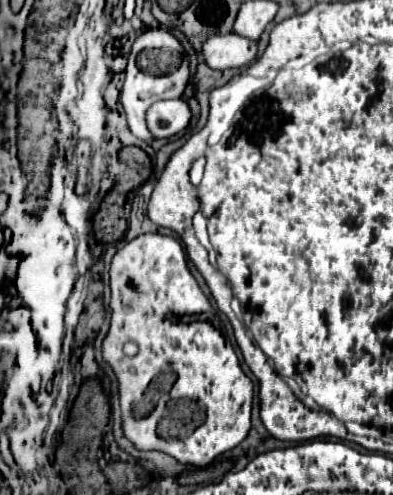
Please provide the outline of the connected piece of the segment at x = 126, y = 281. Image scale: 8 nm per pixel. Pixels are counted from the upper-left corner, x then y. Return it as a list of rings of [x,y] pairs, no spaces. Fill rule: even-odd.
[[[164,234],[136,236],[114,254],[110,262],[110,288],[112,330],[108,330],[104,338],[106,346],[102,342],[102,358],[114,370],[118,380],[124,436],[138,450],[158,450],[176,458],[180,464],[192,466],[208,466],[216,456],[238,446],[250,430],[250,410],[254,396],[252,380],[242,372],[238,356],[230,342],[212,326],[210,318],[206,316],[212,312],[212,304],[200,290],[196,278],[190,274],[180,242]],[[126,340],[138,342],[138,356],[130,358],[122,352]]]

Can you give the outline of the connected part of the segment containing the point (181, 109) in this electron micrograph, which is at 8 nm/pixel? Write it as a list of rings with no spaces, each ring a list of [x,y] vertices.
[[[164,100],[148,108],[146,122],[154,138],[168,138],[184,130],[190,122],[190,116],[190,108],[184,100]]]

